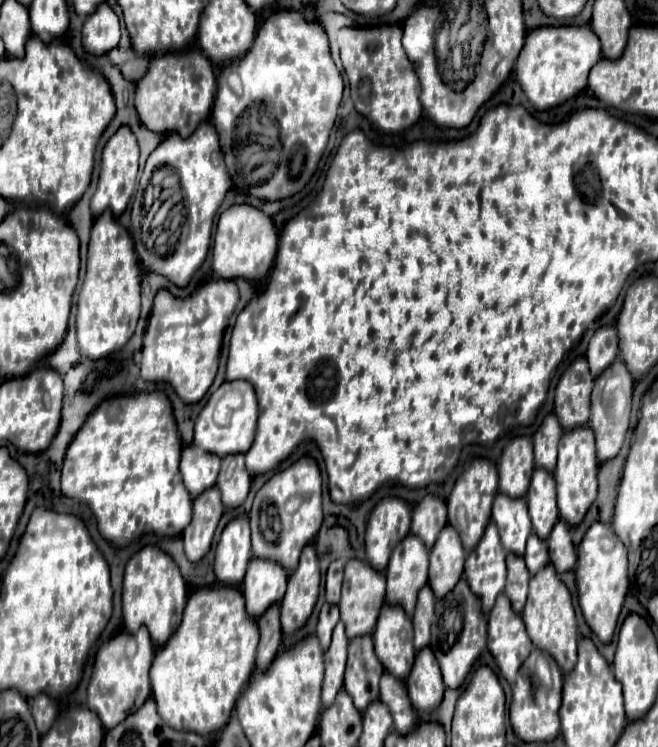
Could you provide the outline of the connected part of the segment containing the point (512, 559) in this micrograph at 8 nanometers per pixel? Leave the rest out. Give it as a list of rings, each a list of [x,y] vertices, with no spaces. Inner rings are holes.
[[[514,553],[506,555],[506,565],[508,565],[508,581],[506,581],[504,593],[508,595],[516,613],[520,613],[524,607],[524,601],[526,601],[526,593],[528,593],[530,571],[524,565],[524,557],[514,555]]]

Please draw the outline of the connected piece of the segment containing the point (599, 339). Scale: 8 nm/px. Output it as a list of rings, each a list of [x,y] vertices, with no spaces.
[[[606,325],[600,327],[590,343],[588,343],[588,351],[586,351],[586,359],[590,365],[590,371],[594,377],[598,377],[618,355],[618,335],[616,335],[616,327]]]

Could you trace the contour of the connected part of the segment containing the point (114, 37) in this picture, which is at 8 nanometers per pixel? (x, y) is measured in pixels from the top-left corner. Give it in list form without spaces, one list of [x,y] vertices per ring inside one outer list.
[[[102,1],[94,13],[90,13],[84,21],[84,27],[82,27],[82,43],[84,43],[84,49],[88,53],[106,53],[110,49],[114,49],[120,41],[120,21],[118,21],[118,15],[114,13],[114,9],[108,5],[108,1]]]

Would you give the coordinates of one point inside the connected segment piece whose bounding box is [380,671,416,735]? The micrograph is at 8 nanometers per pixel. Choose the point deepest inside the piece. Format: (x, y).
(393, 692)

